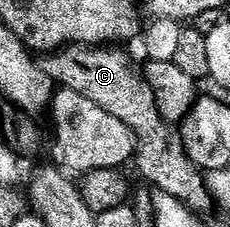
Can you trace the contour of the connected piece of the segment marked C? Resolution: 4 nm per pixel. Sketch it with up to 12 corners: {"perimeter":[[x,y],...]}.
{"perimeter":[[120,47],[43,58],[136,137],[134,165],[193,211],[213,208],[179,128]]}

